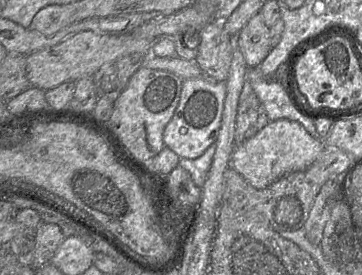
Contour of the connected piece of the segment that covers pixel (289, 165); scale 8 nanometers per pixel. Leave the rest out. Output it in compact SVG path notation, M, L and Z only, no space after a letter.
M282 118L270 121L254 136L239 143L232 154L230 167L253 187L263 189L288 173L308 168L325 149L324 141L310 135L299 122Z

